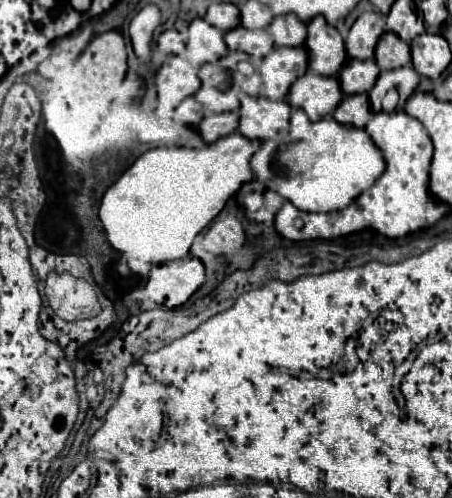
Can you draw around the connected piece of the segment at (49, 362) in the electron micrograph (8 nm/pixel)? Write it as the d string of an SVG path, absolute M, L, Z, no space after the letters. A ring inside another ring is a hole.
M40 355L40 357L34 361L32 371L34 371L36 377L42 379L42 383L49 385L60 379L56 370L57 364L58 359L54 359L54 357L50 357L50 355Z

